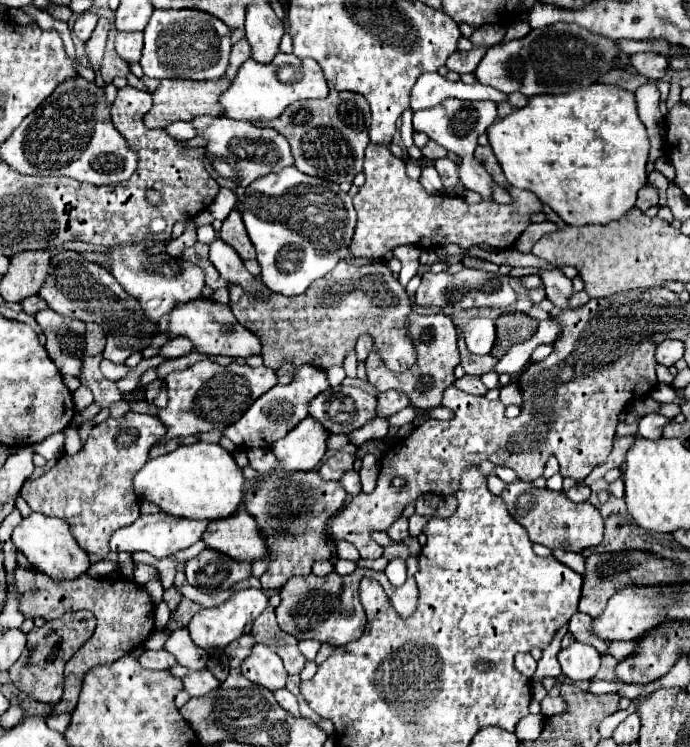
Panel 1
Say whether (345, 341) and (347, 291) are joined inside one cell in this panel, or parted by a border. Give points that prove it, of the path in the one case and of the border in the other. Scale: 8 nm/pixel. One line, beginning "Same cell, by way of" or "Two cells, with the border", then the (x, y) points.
Same cell, by way of (337, 315)

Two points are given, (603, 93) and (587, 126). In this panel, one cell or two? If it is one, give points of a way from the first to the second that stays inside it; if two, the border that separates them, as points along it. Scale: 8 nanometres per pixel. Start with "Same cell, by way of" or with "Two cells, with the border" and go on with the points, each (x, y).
Same cell, by way of (591, 109)

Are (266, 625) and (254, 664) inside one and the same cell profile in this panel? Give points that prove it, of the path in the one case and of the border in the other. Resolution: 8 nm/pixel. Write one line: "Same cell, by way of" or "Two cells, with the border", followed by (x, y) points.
Two cells, with the border (255, 643), (268, 646), (270, 650), (276, 652), (282, 659), (284, 668), (289, 675)

